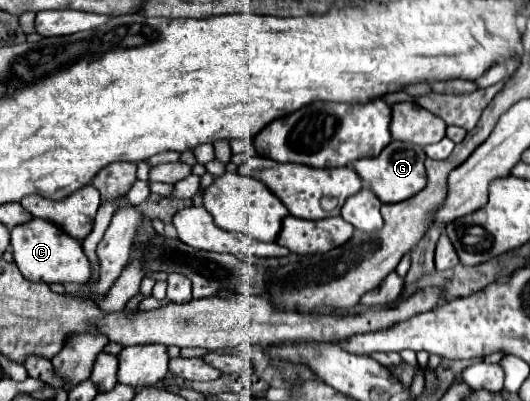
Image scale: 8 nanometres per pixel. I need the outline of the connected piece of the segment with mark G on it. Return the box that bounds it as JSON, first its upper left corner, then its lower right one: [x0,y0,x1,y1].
[353,141,427,203]

